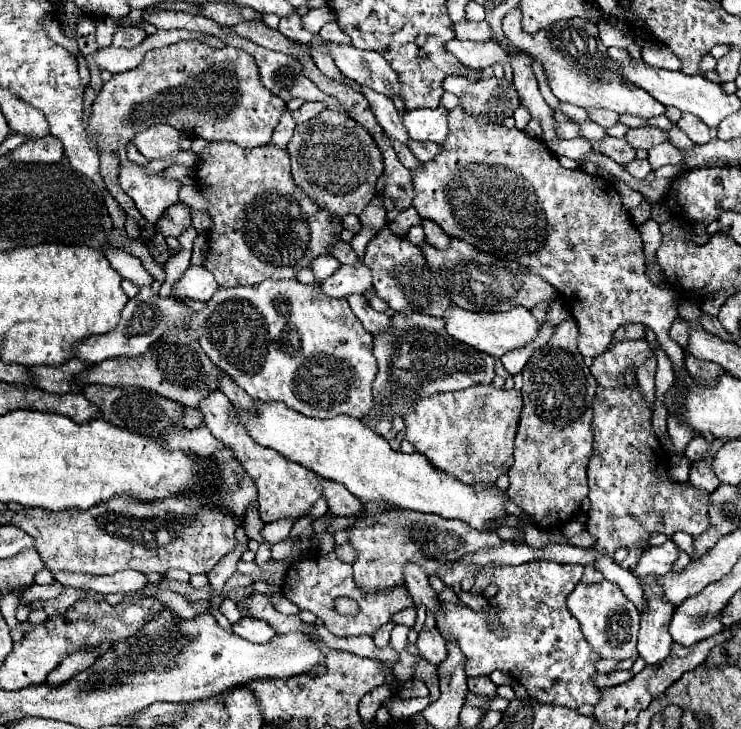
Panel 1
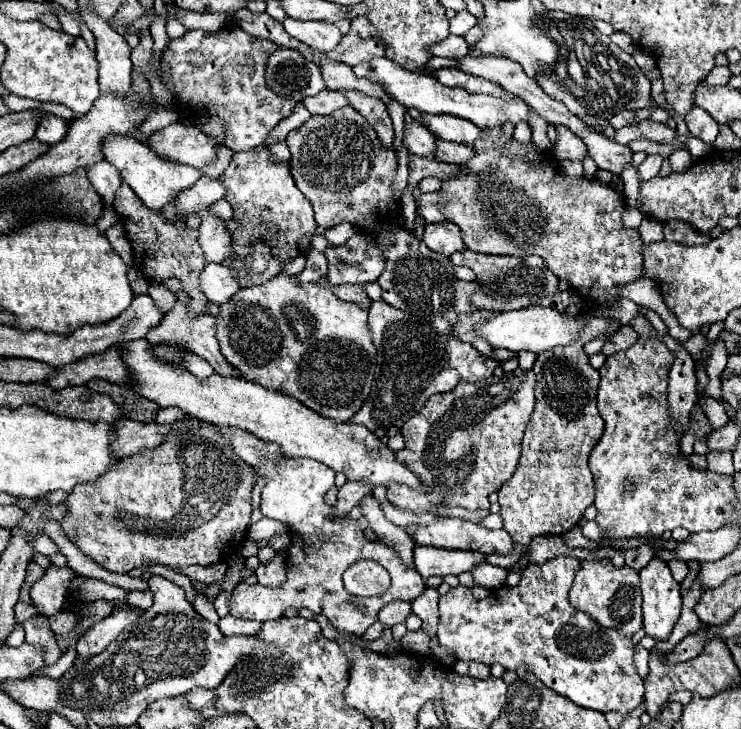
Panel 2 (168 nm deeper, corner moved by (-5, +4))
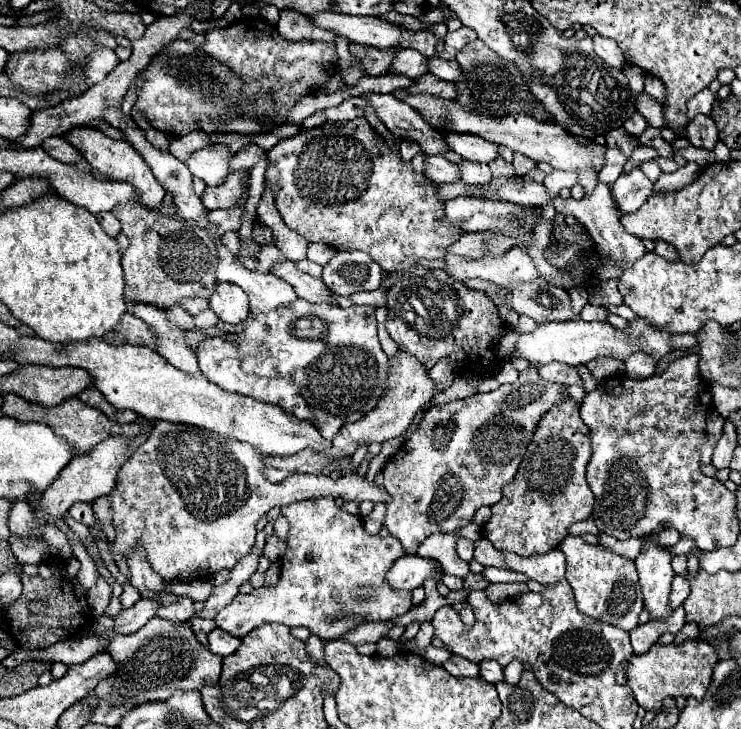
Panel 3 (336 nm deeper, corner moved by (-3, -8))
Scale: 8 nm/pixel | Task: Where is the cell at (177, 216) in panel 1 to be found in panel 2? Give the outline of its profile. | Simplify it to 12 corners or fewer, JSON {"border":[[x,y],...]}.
{"border":[[200,178],[176,196],[176,214],[186,218],[220,200],[220,180]]}

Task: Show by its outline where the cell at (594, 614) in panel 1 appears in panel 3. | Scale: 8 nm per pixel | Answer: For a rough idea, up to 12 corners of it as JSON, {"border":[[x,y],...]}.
{"border":[[566,536],[578,610],[626,632],[644,606],[634,562]]}

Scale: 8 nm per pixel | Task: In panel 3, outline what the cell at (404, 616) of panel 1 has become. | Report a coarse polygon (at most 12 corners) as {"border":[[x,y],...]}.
{"border":[[366,622],[340,638],[354,646],[378,642],[392,624]]}

